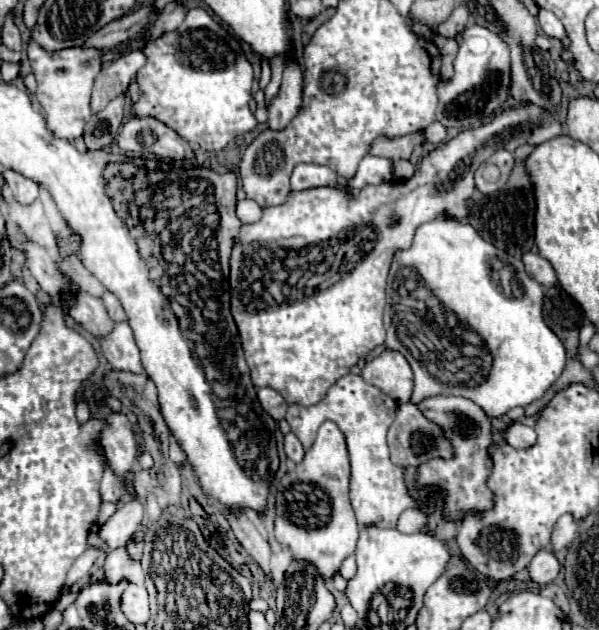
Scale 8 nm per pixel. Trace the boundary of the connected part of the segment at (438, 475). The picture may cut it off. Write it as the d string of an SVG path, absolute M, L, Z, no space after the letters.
M460 396L424 398L418 408L430 422L436 422L444 430L444 434L448 434L448 440L454 448L454 456L450 460L432 458L432 462L420 464L416 468L416 486L430 486L444 492L444 518L448 520L462 520L468 514L488 512L494 506L492 492L486 484L488 474L492 470L492 458L488 456L488 448L492 446L490 418L484 414L484 410L480 410L480 406L476 406L476 402Z

